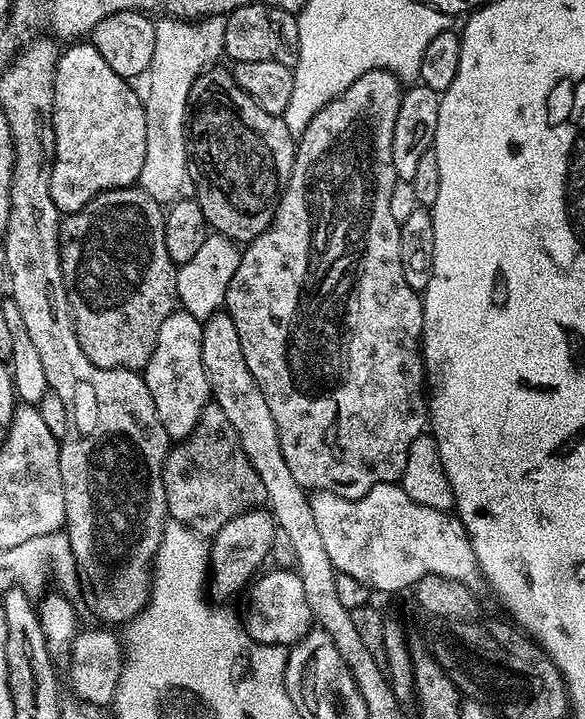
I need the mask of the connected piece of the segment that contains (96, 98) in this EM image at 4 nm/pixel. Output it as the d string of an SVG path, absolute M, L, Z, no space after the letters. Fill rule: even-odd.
M76 42L61 51L60 61L56 63L54 110L52 111L54 134L56 135L56 161L54 170L50 174L50 198L54 198L54 206L58 206L61 214L78 212L82 206L86 206L86 202L90 202L100 192L111 188L130 188L139 181L142 162L146 158L146 114L141 93L136 93L128 84L131 83L125 77L114 74L114 70L110 70L106 58L102 58L102 54L98 54L98 50L90 42Z

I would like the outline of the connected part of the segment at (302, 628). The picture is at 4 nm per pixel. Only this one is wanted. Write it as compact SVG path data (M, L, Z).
M293 569L267 572L261 573L249 587L244 625L259 644L289 647L311 631L314 622L312 611L306 600L302 580Z

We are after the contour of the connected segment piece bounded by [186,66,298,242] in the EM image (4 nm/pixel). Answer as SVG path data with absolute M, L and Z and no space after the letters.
M216 66L211 71L204 72L194 82L191 98L194 107L190 115L196 119L196 125L187 126L186 135L191 159L200 170L212 169L212 176L216 176L216 184L220 184L220 188L228 192L228 200L232 200L232 204L236 204L236 212L244 216L244 220L236 220L236 224L244 224L244 228L224 228L221 235L228 237L232 242L247 242L272 227L272 219L280 205L282 189L288 183L296 161L298 140L290 134L290 130L286 130L283 116L266 114L266 110L262 110L252 97L233 82L231 71L224 69L223 72L221 68Z

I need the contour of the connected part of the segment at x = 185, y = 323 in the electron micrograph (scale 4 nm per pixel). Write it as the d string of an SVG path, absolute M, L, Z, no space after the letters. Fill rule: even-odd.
M185 310L172 312L158 329L154 354L150 354L150 362L142 370L150 398L154 398L154 410L158 410L158 418L166 434L176 442L191 434L202 410L210 403L208 375L202 362L203 333L201 319Z

